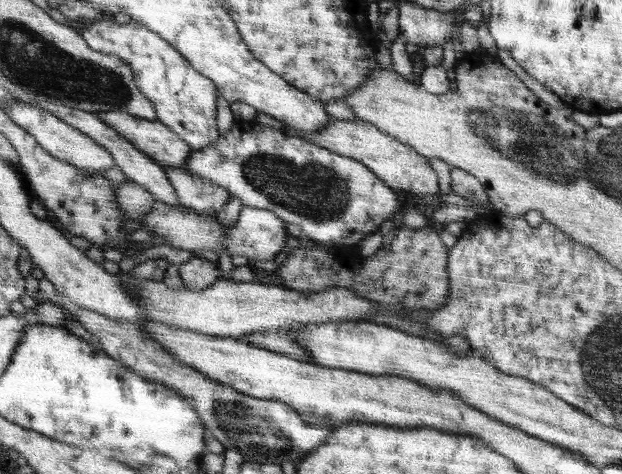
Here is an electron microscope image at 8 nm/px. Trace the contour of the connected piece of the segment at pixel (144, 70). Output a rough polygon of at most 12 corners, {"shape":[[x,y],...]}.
{"shape":[[86,22],[191,150],[218,139],[217,86],[140,22]]}

